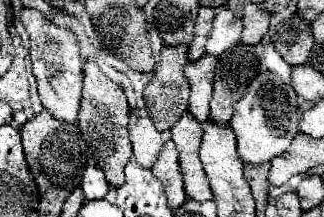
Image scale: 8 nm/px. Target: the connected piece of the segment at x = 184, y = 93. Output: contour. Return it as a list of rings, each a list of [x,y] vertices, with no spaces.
[[[178,44],[178,46],[164,46],[160,52],[160,60],[154,66],[154,78],[146,84],[144,88],[144,98],[146,106],[150,108],[150,116],[154,120],[154,126],[164,132],[170,130],[176,120],[182,118],[182,114],[188,108],[188,96],[190,96],[190,84],[184,74],[184,66],[188,62],[188,46]]]

